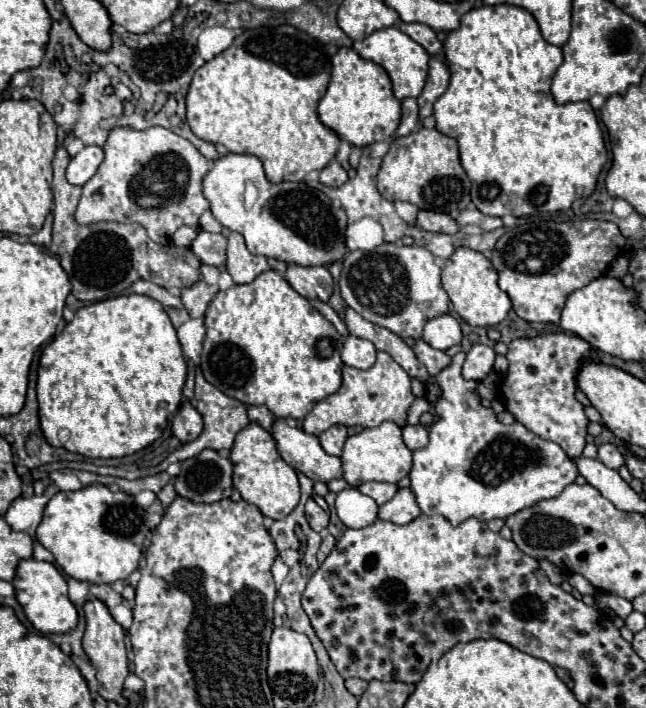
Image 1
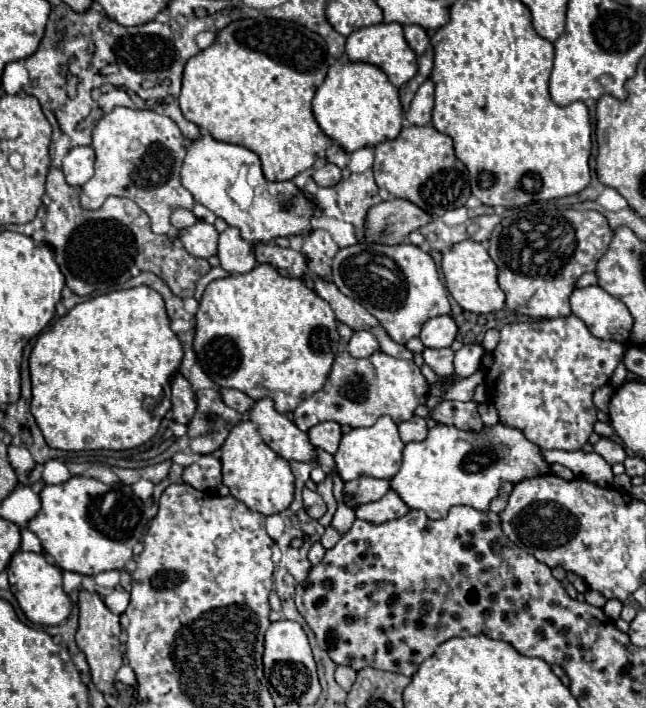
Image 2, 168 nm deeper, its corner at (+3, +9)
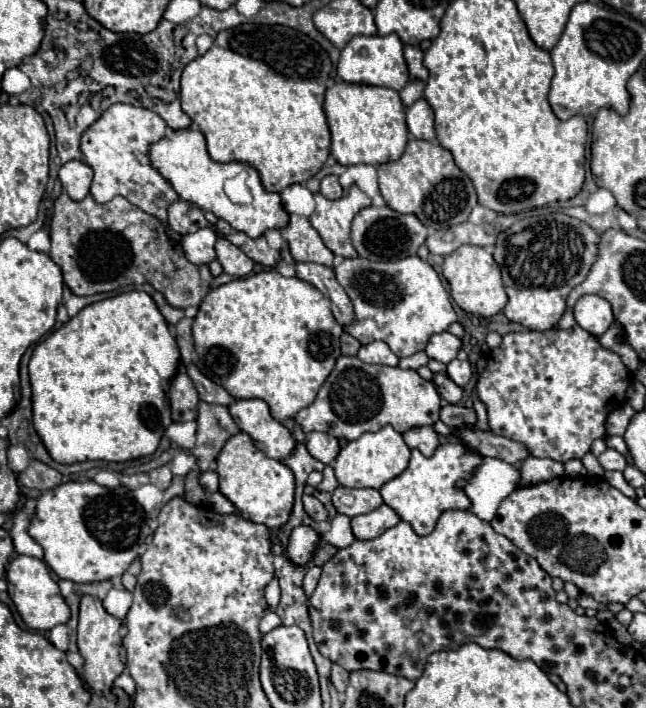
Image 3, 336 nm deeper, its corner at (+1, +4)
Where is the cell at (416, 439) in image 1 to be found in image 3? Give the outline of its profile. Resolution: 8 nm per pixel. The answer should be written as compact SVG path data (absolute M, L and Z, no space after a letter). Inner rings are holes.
M412 427L404 433L404 441L410 449L418 449L426 457L430 457L440 443L438 433L432 427Z

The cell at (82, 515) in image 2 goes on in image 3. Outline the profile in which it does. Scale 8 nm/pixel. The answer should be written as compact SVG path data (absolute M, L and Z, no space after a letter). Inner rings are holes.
M70 481L66 485L58 485L50 491L44 491L38 497L36 515L30 521L28 533L44 549L46 565L60 579L68 579L74 583L92 583L122 575L130 567L130 563L140 555L140 537L144 523L144 511L130 489L106 489L94 481Z

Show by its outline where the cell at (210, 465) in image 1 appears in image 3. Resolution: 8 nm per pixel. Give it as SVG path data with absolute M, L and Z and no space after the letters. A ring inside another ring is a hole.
M204 471L204 473L200 473L198 481L204 487L204 491L208 491L208 493L218 491L218 473L216 471Z

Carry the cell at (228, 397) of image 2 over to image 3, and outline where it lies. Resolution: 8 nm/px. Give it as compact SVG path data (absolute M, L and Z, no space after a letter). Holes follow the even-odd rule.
M190 365L190 367L186 369L186 373L188 373L188 377L194 381L194 385L196 385L198 395L200 395L202 401L212 403L212 405L224 405L224 407L228 407L230 403L234 403L234 397L232 397L224 387L218 387L216 383L212 383L210 379L206 379L206 377L198 371L198 367Z

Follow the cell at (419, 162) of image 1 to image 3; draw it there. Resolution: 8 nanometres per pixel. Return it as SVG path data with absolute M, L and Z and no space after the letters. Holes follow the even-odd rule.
M410 137L400 159L376 167L384 201L398 213L414 213L428 229L456 227L478 205L472 181L456 167L454 157L438 141Z

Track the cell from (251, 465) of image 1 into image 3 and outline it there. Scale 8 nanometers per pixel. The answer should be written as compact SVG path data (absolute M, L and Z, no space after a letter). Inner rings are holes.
M242 431L226 441L216 461L218 461L216 471L220 477L220 493L228 497L246 519L262 523L268 529L274 529L288 521L294 505L294 475L282 461L266 457L254 445L250 435Z

